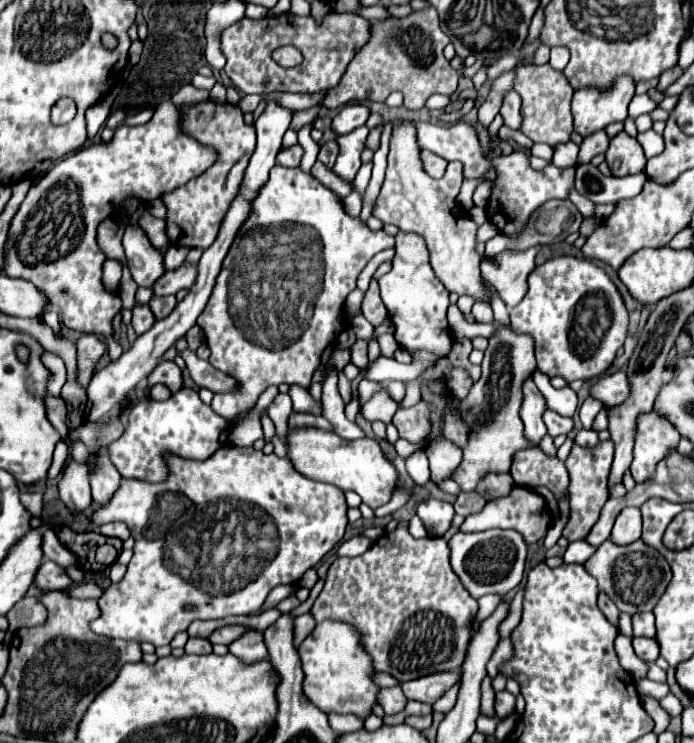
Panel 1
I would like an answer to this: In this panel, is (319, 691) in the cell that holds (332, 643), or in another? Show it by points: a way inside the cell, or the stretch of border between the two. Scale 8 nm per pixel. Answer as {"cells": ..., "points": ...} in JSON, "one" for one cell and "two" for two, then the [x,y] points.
{"cells":"one","points":[[326,668]]}

